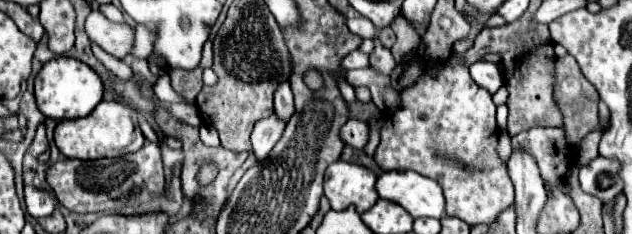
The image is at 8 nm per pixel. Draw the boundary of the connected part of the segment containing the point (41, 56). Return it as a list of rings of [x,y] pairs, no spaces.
[[[44,34],[42,39],[39,41],[39,43],[37,45],[37,49],[34,54],[34,57],[43,64],[55,57],[55,55],[53,55],[53,53],[51,53],[51,51],[48,49],[47,39],[48,39],[47,34]]]

